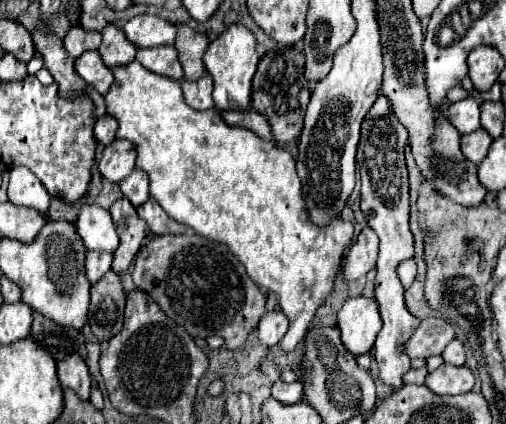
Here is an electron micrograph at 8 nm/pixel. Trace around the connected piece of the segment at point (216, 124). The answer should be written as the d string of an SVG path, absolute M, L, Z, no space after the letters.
M131 62L131 66L123 66L123 68L115 68L115 82L111 86L111 90L107 92L105 96L105 102L107 102L107 114L115 116L119 120L119 130L117 130L117 138L127 138L131 140L135 146L137 146L137 168L145 170L149 174L149 180L151 180L151 196L161 204L161 208L171 216L175 218L177 222L181 224L187 224L191 226L199 236L203 238L209 238L209 240L215 240L215 242L223 242L227 244L227 248L239 258L239 262L245 266L249 278L265 292L265 294L273 294L277 296L277 306L281 312L285 312L289 316L289 330L287 330L287 336L283 338L283 342L279 342L279 346L283 350L293 350L305 336L307 332L307 326L309 322L315 318L317 310L327 302L327 296L333 292L335 288L335 280L337 280L337 270L339 270L339 264L341 264L341 258L345 254L345 250L351 246L353 242L353 224L351 222L345 222L343 218L331 218L331 222L327 226L315 226L305 210L305 202L303 202L303 194L301 194L301 182L299 182L299 176L295 172L295 158L279 148L275 142L265 142L261 138L257 138L255 134L251 134L249 130L243 130L243 128L235 128L235 126L227 126L227 122L223 122L221 114L213 108L213 110L205 110L205 112L197 112L193 110L191 106L187 106L183 94L181 94L181 86L177 80L171 80L171 78L165 78L165 76L159 76L159 74L153 74L149 72L147 68L139 66L139 62Z

